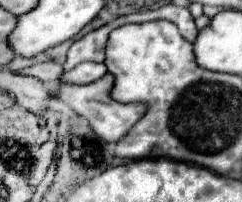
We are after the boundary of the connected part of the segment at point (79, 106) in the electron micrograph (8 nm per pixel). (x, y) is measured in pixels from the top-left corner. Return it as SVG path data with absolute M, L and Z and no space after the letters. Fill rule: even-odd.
M106 73L102 79L94 81L94 83L86 83L86 85L74 85L74 83L64 83L64 81L58 81L58 89L54 91L54 99L58 101L64 101L66 105L70 105L78 115L86 117L90 127L94 129L94 133L108 141L108 143L114 143L118 141L120 137L126 135L126 131L134 125L134 121L138 121L138 117L142 117L144 113L144 105L124 105L124 103L118 103L110 97L110 91L112 91L112 85L114 85L114 77L110 73Z

